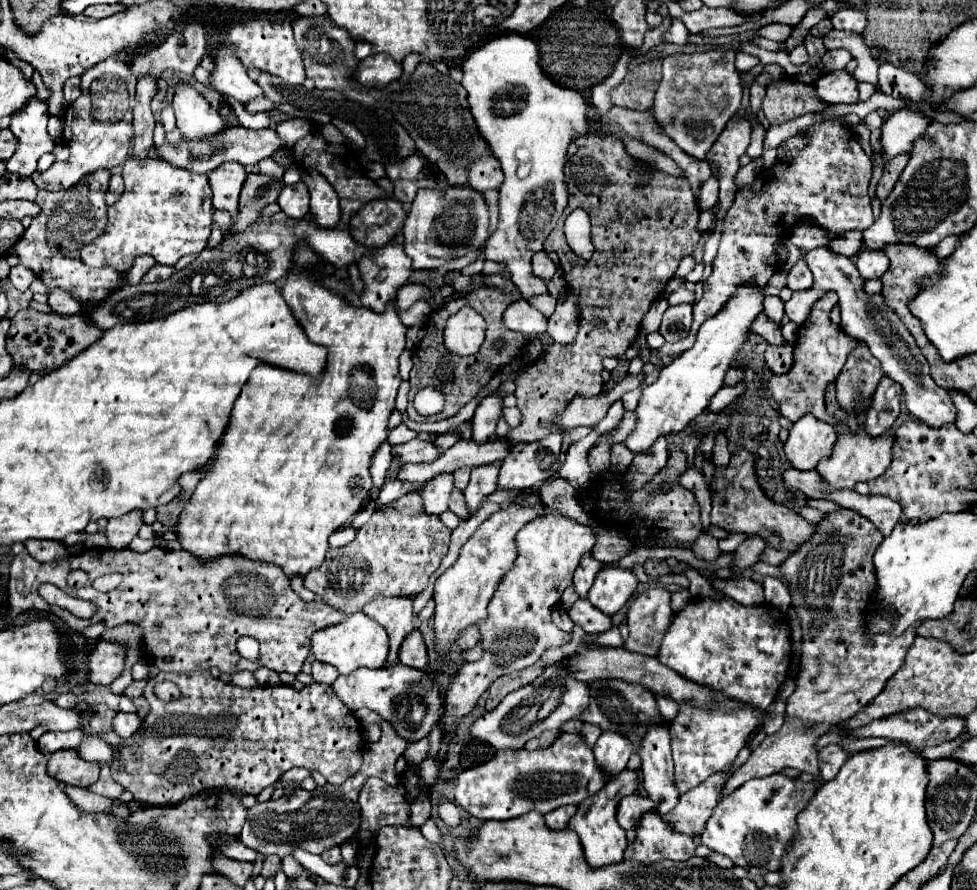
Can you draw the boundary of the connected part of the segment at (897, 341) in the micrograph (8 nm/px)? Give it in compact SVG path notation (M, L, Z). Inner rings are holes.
M788 236L780 238L780 242L776 244L776 256L778 256L780 268L786 272L802 258L802 260L806 260L806 264L810 266L810 270L814 274L812 288L807 290L806 293L794 292L792 298L785 303L785 314L792 322L802 324L806 320L806 316L810 314L810 304L814 304L814 300L818 300L818 296L822 296L822 292L834 290L840 296L844 332L848 336L852 336L852 338L864 340L868 344L870 352L882 362L884 374L890 376L892 380L896 380L898 384L902 384L906 406L912 412L912 416L916 416L918 420L922 420L922 422L926 422L926 424L930 424L934 428L956 420L956 408L954 408L952 400L948 398L946 390L940 388L932 380L932 376L928 372L928 362L924 360L924 356L922 356L920 348L916 346L912 334L902 324L902 320L898 320L898 316L890 308L886 308L886 304L884 304L880 294L870 296L870 294L866 294L862 290L862 282L864 280L858 276L858 270L852 264L850 258L846 258L842 254L834 254L828 248L802 250L802 248L794 246Z

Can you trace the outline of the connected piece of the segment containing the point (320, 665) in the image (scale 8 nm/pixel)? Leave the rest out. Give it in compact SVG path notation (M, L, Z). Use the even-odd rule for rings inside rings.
M314 660L312 662L312 678L314 678L314 682L320 682L320 684L332 684L338 678L338 670L330 664Z

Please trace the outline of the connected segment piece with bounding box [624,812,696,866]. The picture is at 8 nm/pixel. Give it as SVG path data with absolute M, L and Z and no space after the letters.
M646 812L640 820L640 824L636 826L636 840L628 844L624 858L626 860L636 860L638 864L654 864L658 860L688 860L694 856L696 852L696 844L690 844L692 840L682 834L676 832L668 822L664 822L658 812Z

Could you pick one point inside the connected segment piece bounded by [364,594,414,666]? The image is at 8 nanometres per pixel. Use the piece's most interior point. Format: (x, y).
(395, 613)

